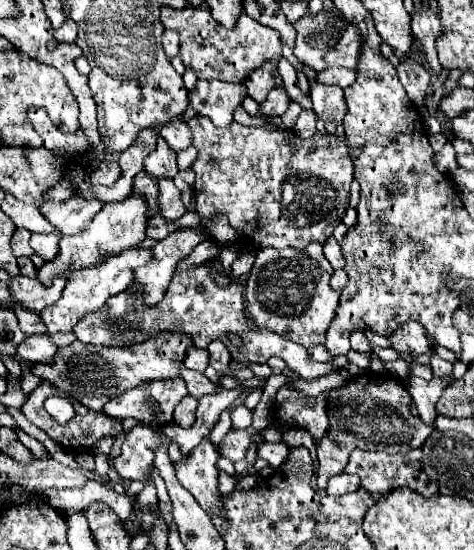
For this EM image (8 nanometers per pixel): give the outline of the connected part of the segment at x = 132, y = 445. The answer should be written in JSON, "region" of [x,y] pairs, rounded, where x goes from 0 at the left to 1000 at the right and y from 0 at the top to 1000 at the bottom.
{"region":[[[287,773],[274,780],[257,809],[257,824],[236,842],[262,871],[300,875],[308,882],[325,853],[325,824],[338,813],[342,798],[325,780],[304,780],[300,773]]]}

